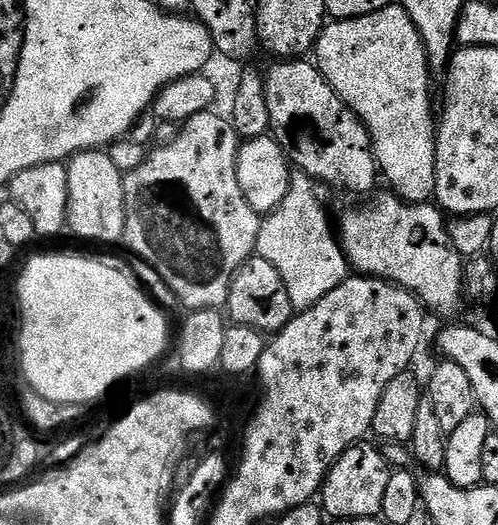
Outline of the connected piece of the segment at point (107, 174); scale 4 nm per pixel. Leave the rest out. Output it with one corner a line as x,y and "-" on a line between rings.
103,150
80,151
67,160
67,230
96,243
120,243
124,237
124,175

